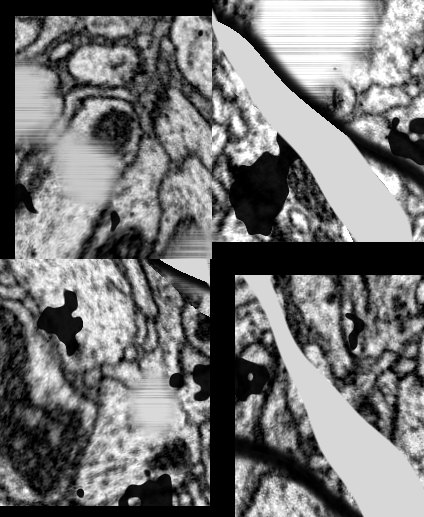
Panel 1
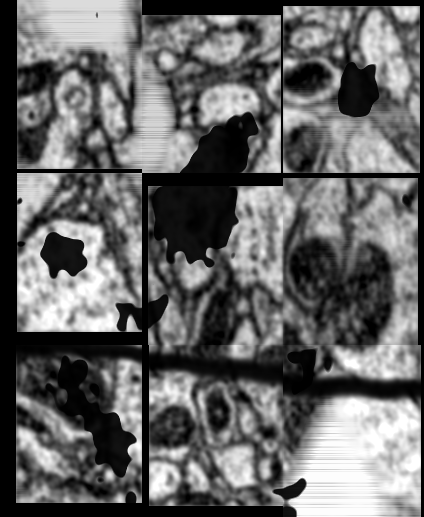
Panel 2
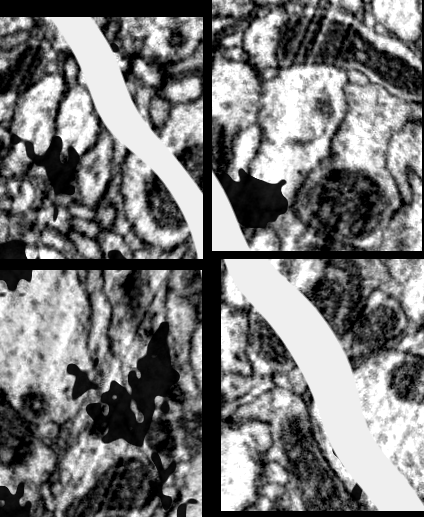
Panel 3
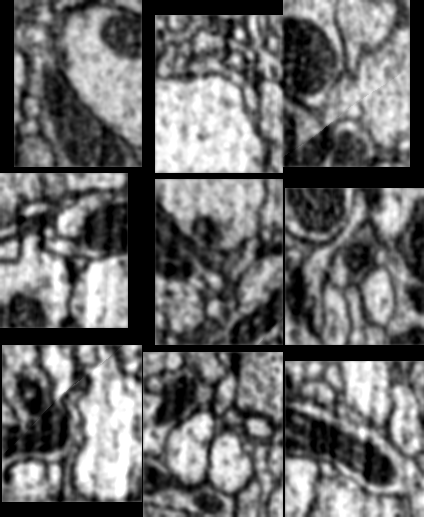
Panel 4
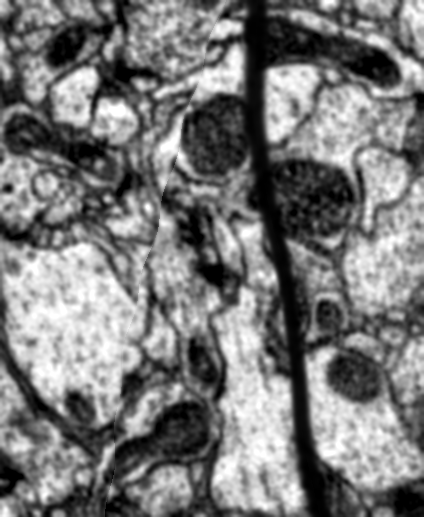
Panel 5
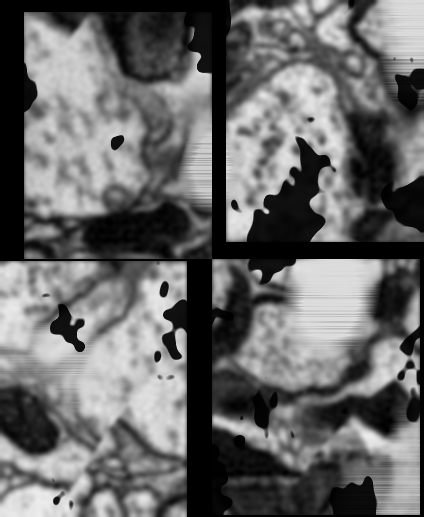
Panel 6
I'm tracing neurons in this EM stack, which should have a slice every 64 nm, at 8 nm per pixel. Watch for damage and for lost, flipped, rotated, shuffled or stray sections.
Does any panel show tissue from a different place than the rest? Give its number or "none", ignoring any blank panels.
6

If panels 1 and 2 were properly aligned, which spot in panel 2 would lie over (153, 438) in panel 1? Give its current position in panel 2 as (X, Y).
(156, 409)

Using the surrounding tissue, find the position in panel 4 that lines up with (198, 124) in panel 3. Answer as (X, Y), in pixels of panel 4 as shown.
(21, 285)

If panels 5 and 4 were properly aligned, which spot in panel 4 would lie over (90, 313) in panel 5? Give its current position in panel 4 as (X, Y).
(219, 148)

